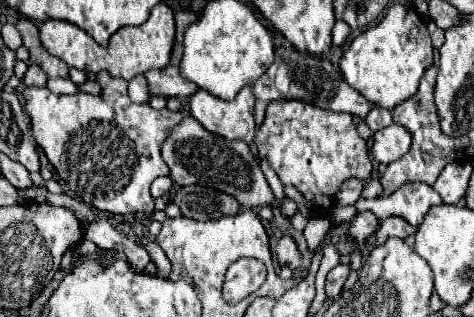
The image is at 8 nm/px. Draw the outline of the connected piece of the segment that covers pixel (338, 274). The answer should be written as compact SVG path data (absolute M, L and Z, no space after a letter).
M341 263L341 265L337 265L335 269L329 271L329 275L327 275L327 283L325 283L327 297L331 297L331 299L339 297L341 289L343 289L347 277L349 277L349 271L351 271L351 267L345 265L345 263Z

